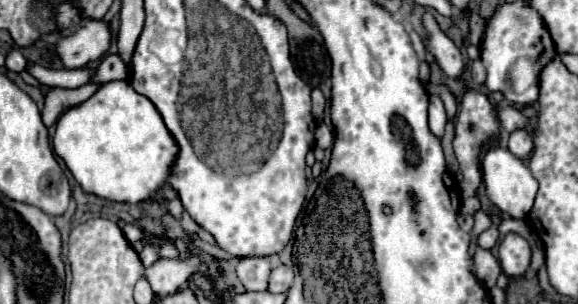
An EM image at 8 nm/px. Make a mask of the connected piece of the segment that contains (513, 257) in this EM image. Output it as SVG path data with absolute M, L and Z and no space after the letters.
M507 234L499 244L497 256L507 276L519 276L529 268L531 248L529 242L519 234Z

